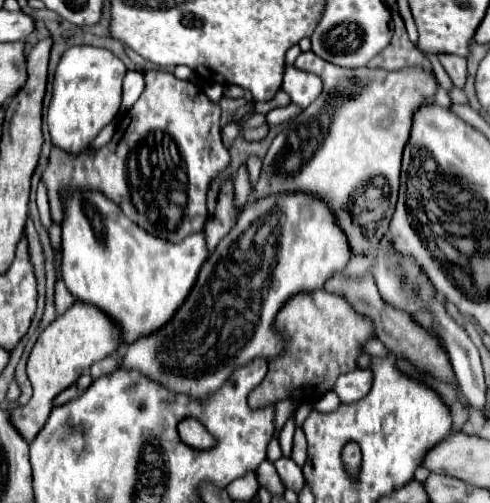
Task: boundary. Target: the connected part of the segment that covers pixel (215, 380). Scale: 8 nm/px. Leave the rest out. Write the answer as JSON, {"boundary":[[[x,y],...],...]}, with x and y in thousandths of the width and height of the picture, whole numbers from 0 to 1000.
{"boundary":[[[618,380],[512,396],[496,412],[480,451],[410,531],[406,555],[361,626],[320,662],[263,686],[247,722],[259,734],[288,738],[349,777],[390,785],[394,793],[422,793],[459,761],[480,730],[504,726],[533,706],[569,706],[578,686],[557,654],[565,618],[602,583],[659,575],[659,563],[676,547],[704,535],[716,507],[712,475],[704,475],[704,459],[688,451],[688,435],[680,435],[663,396]]]}

